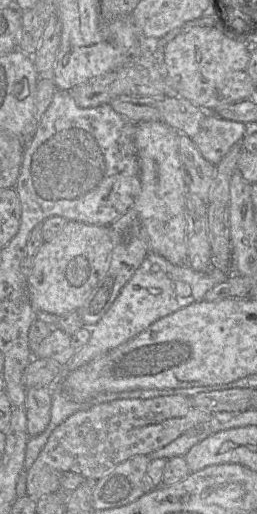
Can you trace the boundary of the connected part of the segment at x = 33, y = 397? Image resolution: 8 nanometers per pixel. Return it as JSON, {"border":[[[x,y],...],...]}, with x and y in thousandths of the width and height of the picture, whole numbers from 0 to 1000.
{"border":[[[206,751],[128,753],[101,763],[105,840],[117,850],[163,842],[195,819]]]}

